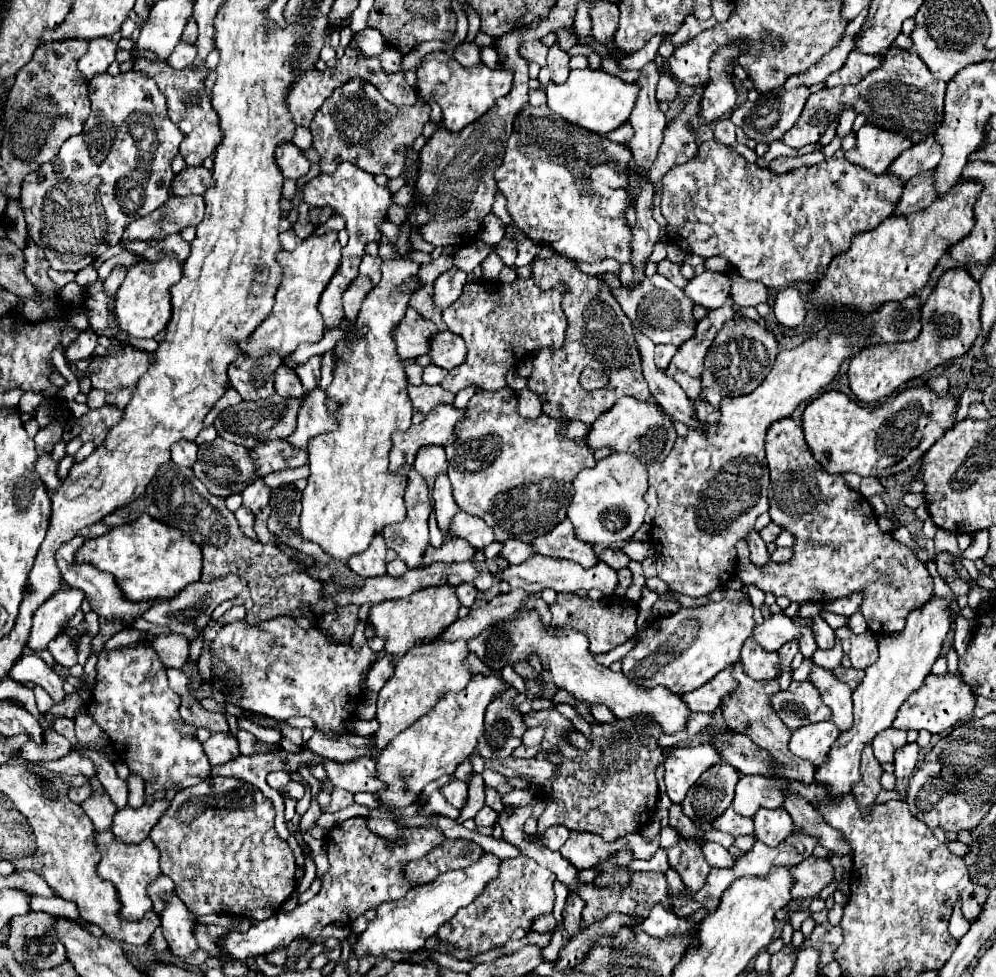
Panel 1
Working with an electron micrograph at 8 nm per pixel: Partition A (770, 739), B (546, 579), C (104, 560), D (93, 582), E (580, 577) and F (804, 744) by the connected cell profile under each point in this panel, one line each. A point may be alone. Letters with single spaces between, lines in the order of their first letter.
A
B E
C
D
F

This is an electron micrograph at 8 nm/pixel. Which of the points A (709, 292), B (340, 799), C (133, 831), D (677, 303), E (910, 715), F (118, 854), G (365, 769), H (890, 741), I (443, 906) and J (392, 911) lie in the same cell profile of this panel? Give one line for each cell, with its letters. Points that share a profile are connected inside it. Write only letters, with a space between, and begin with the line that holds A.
A
B
C
D
E
F
G
H
I J

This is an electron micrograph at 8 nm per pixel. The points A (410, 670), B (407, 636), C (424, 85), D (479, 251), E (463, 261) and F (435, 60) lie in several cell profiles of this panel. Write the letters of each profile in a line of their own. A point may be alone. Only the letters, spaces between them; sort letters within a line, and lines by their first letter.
A
B
C F
D E

